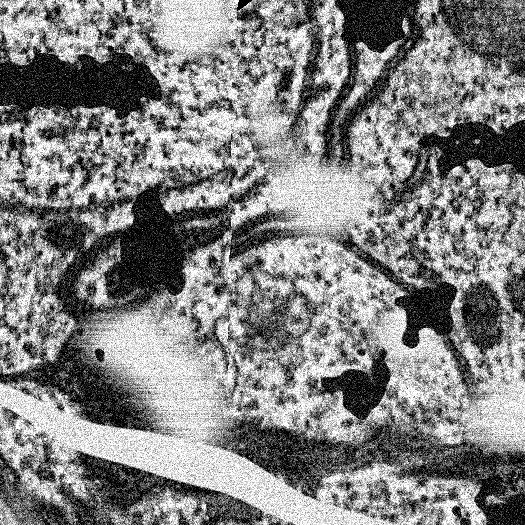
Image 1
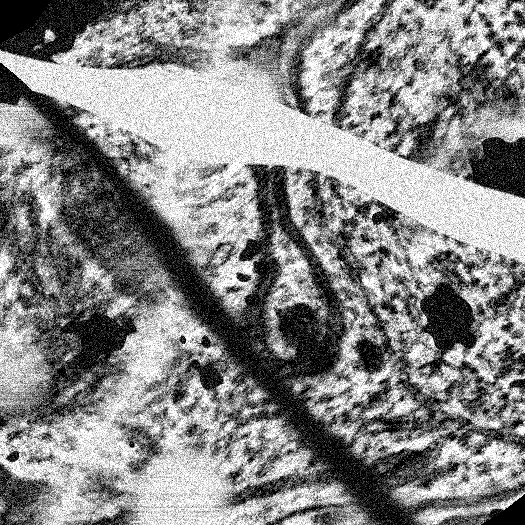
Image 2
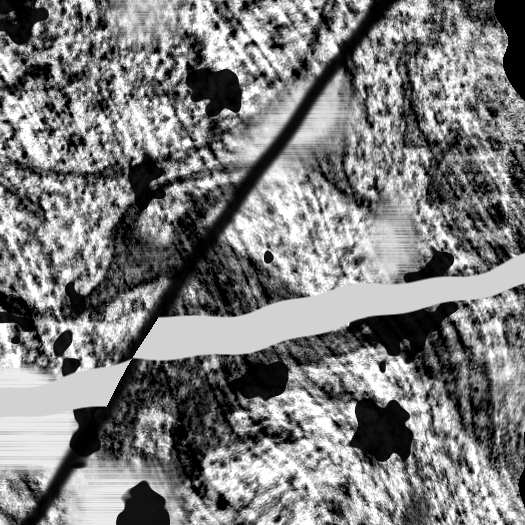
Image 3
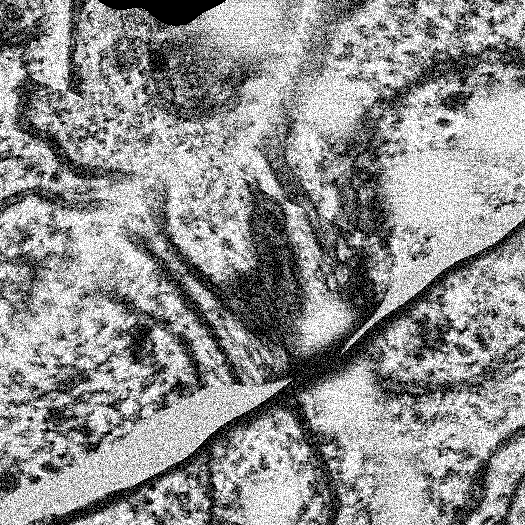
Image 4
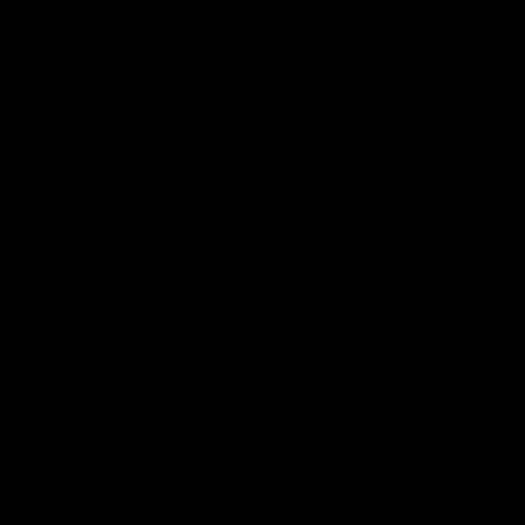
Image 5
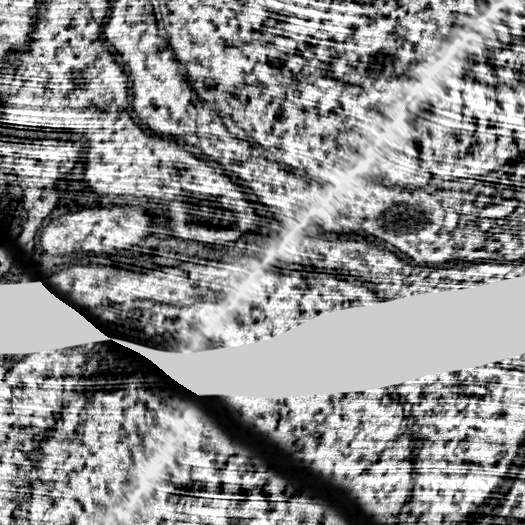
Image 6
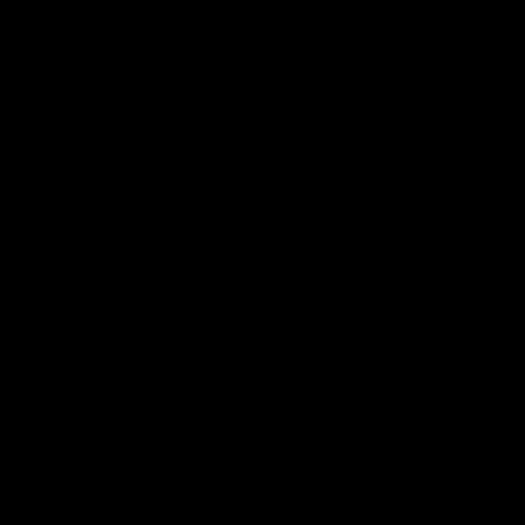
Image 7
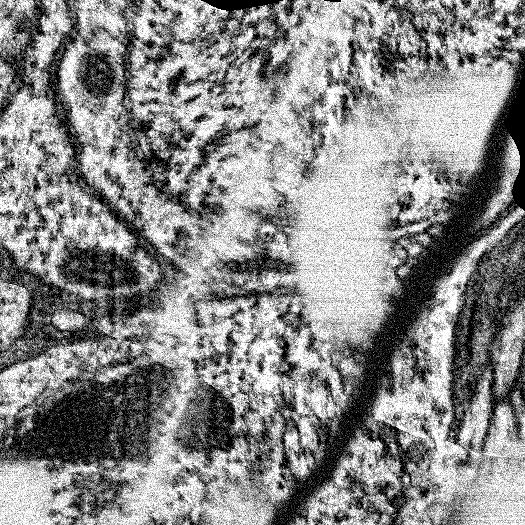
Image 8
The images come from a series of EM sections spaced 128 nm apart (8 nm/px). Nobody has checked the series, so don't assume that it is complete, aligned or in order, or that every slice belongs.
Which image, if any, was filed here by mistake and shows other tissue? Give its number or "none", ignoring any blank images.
none

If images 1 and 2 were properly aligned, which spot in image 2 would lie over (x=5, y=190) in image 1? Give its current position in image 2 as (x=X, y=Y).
(x=440, y=396)

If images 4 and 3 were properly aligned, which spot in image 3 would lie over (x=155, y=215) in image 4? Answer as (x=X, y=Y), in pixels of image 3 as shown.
(x=313, y=160)

